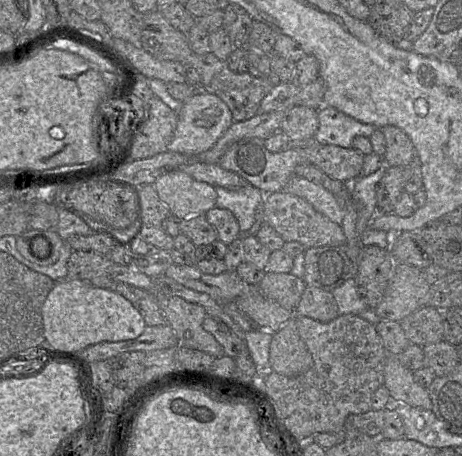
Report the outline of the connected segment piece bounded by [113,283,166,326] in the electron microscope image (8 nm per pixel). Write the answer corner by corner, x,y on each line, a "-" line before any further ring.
114,283
113,290
124,296
139,310
147,326
166,323
156,298
149,291
125,283

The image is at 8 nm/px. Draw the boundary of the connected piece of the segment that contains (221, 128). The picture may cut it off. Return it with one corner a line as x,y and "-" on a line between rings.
198,91
182,102
177,113
177,123
167,150
185,155
197,155
208,150
233,123
228,106
219,97
205,91

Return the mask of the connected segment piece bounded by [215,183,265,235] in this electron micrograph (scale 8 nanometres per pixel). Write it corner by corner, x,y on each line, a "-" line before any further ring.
248,183
238,190
217,186
215,191
216,207
231,211
238,222
241,235
249,233
261,212
265,194

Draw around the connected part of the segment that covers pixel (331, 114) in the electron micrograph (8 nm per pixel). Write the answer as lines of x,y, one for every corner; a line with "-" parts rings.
328,105
318,109
318,121
316,142
342,148
351,148
356,136
369,138
377,128
374,125
359,122

